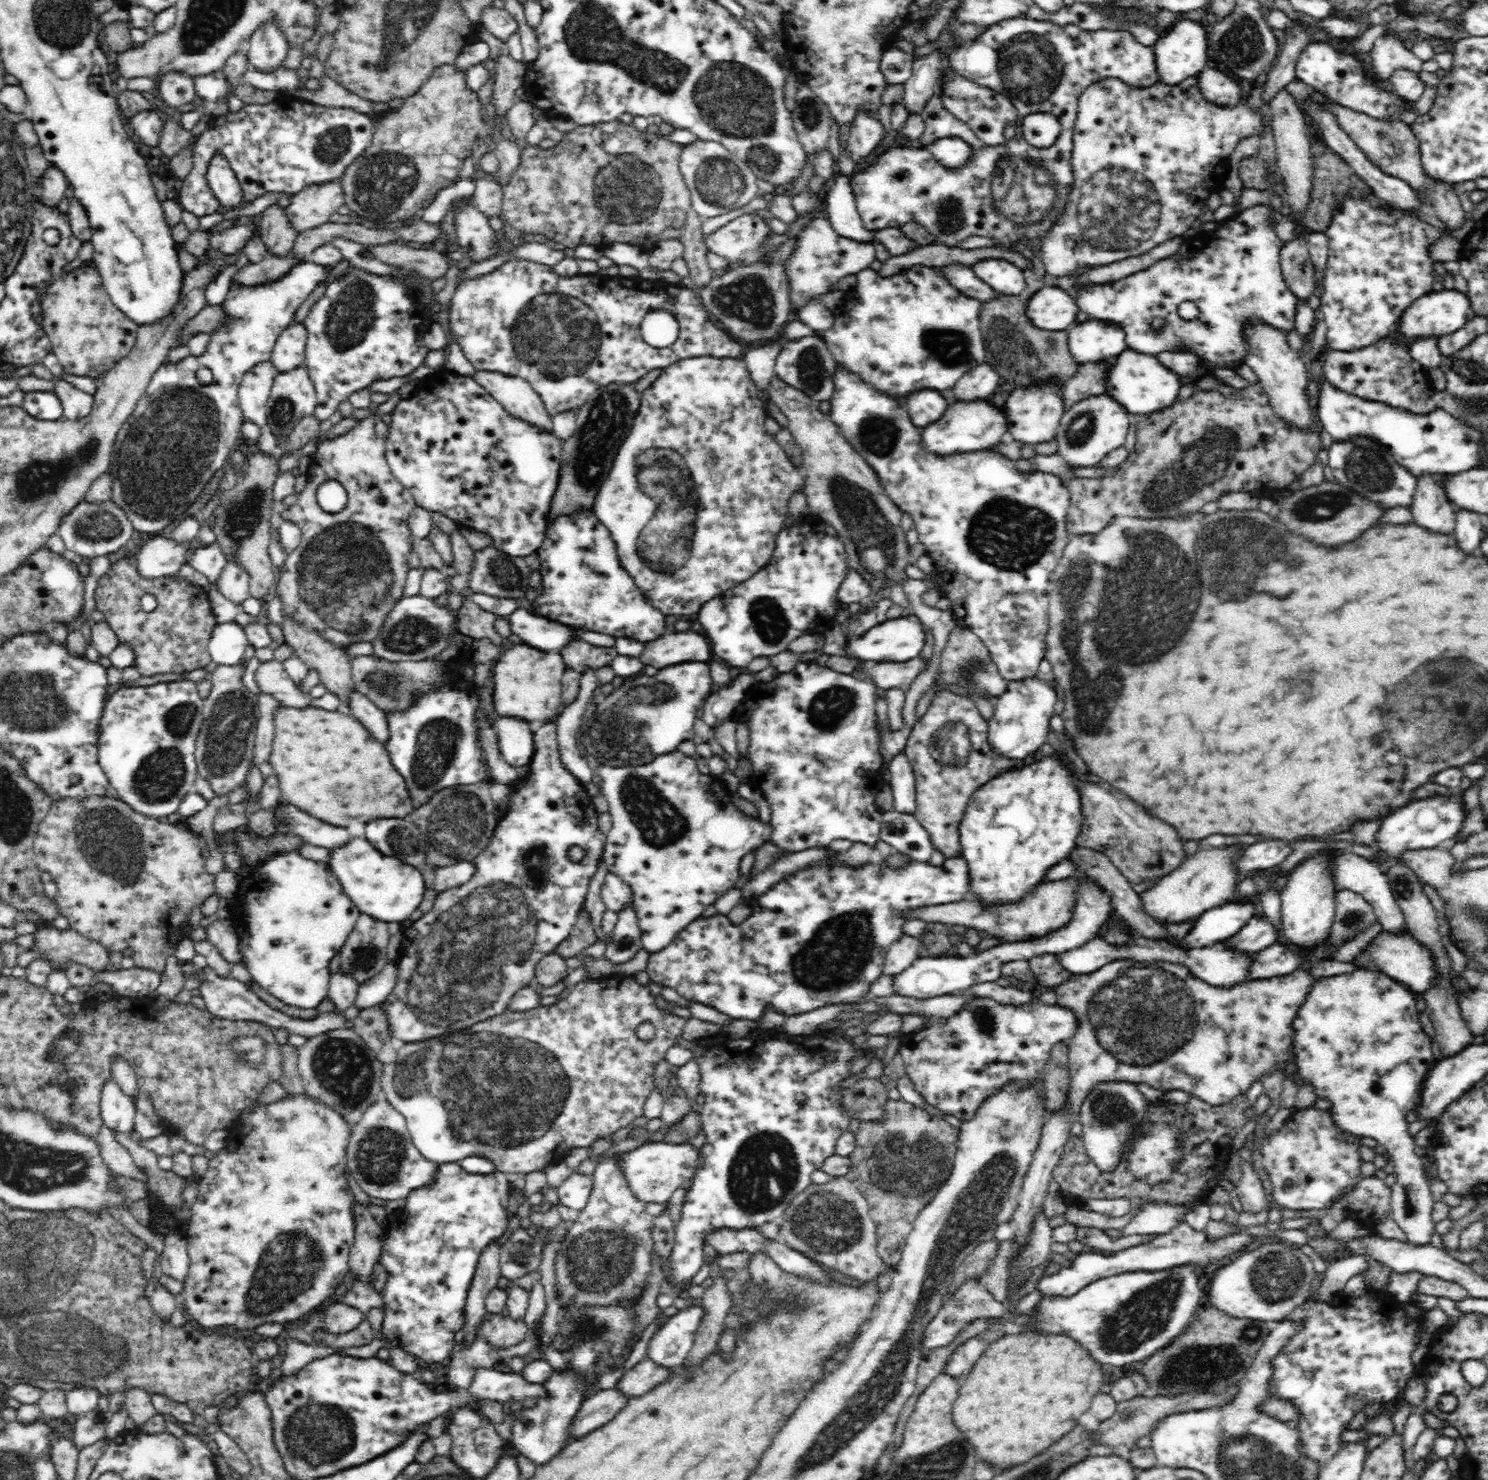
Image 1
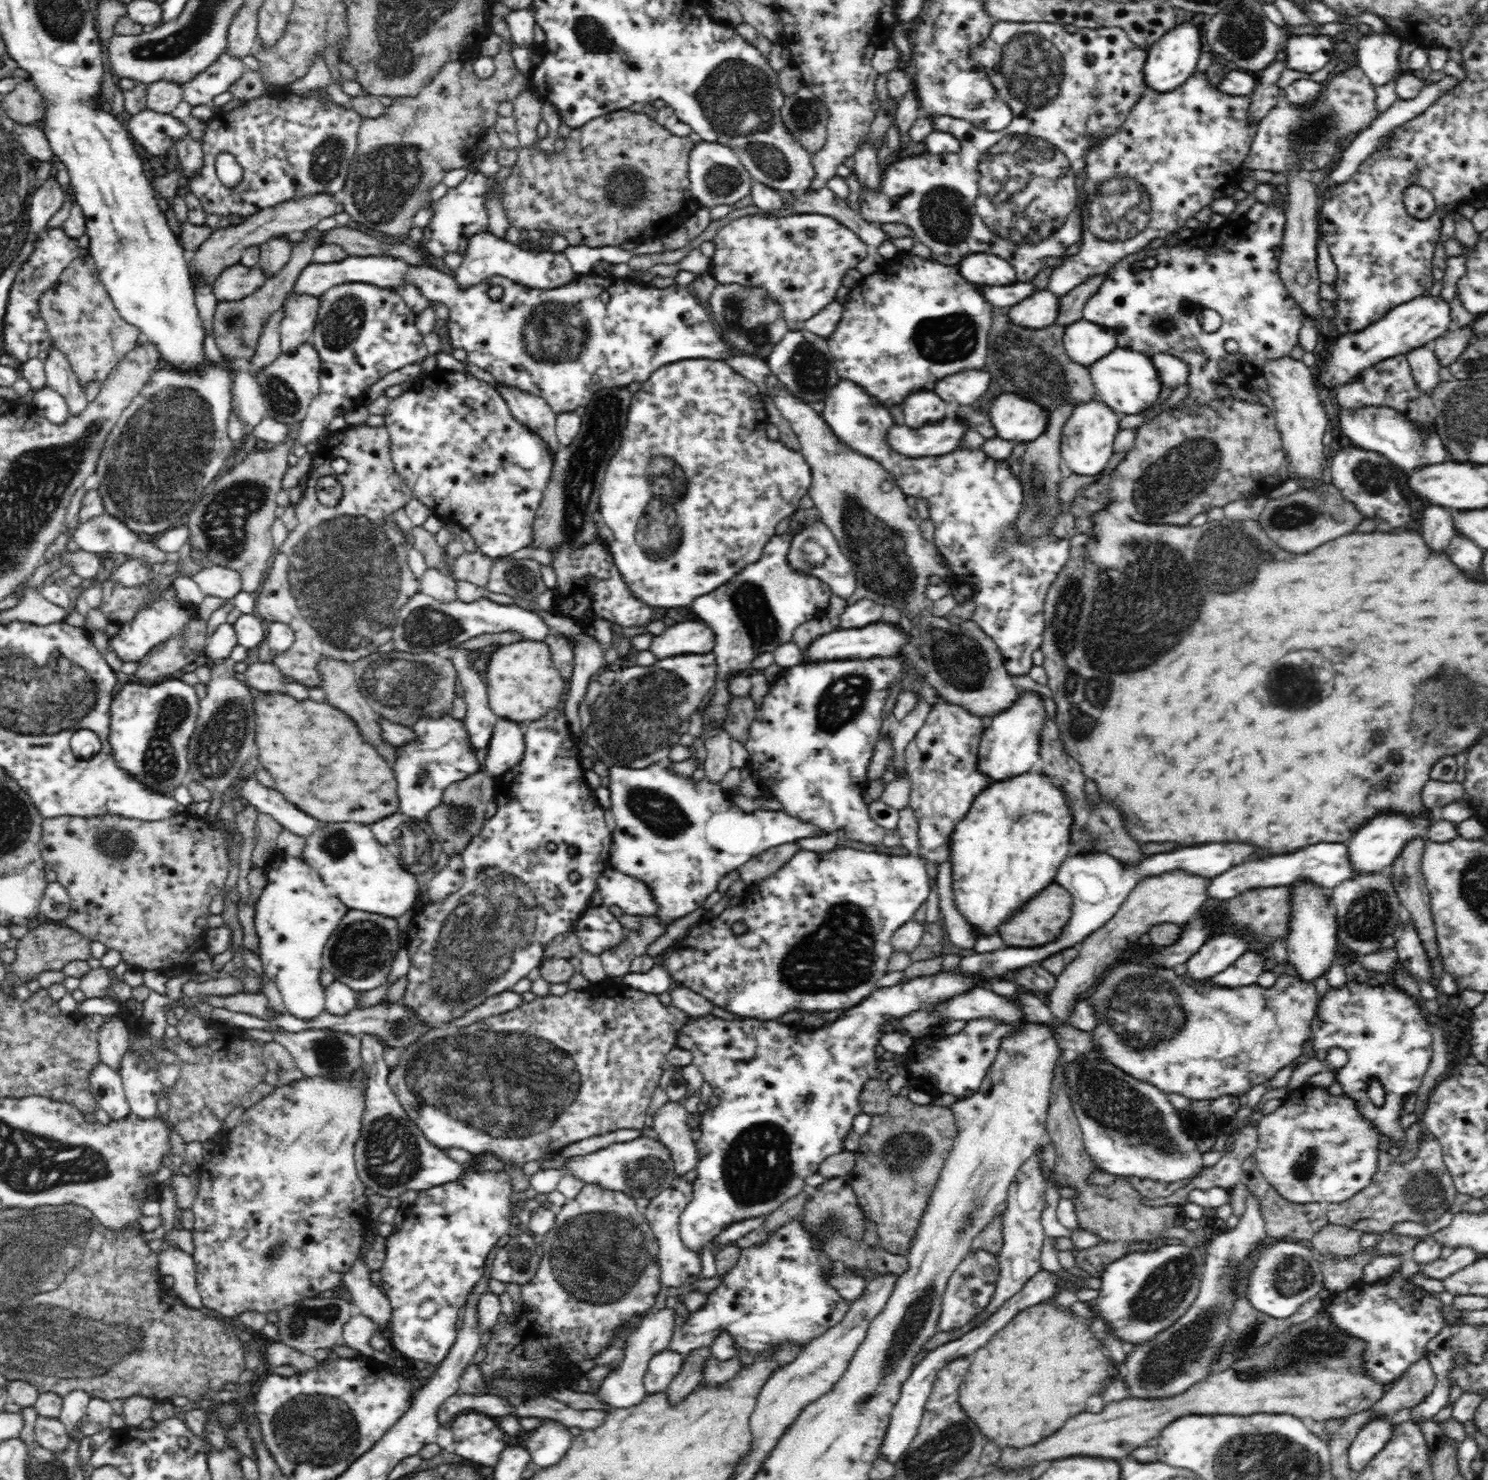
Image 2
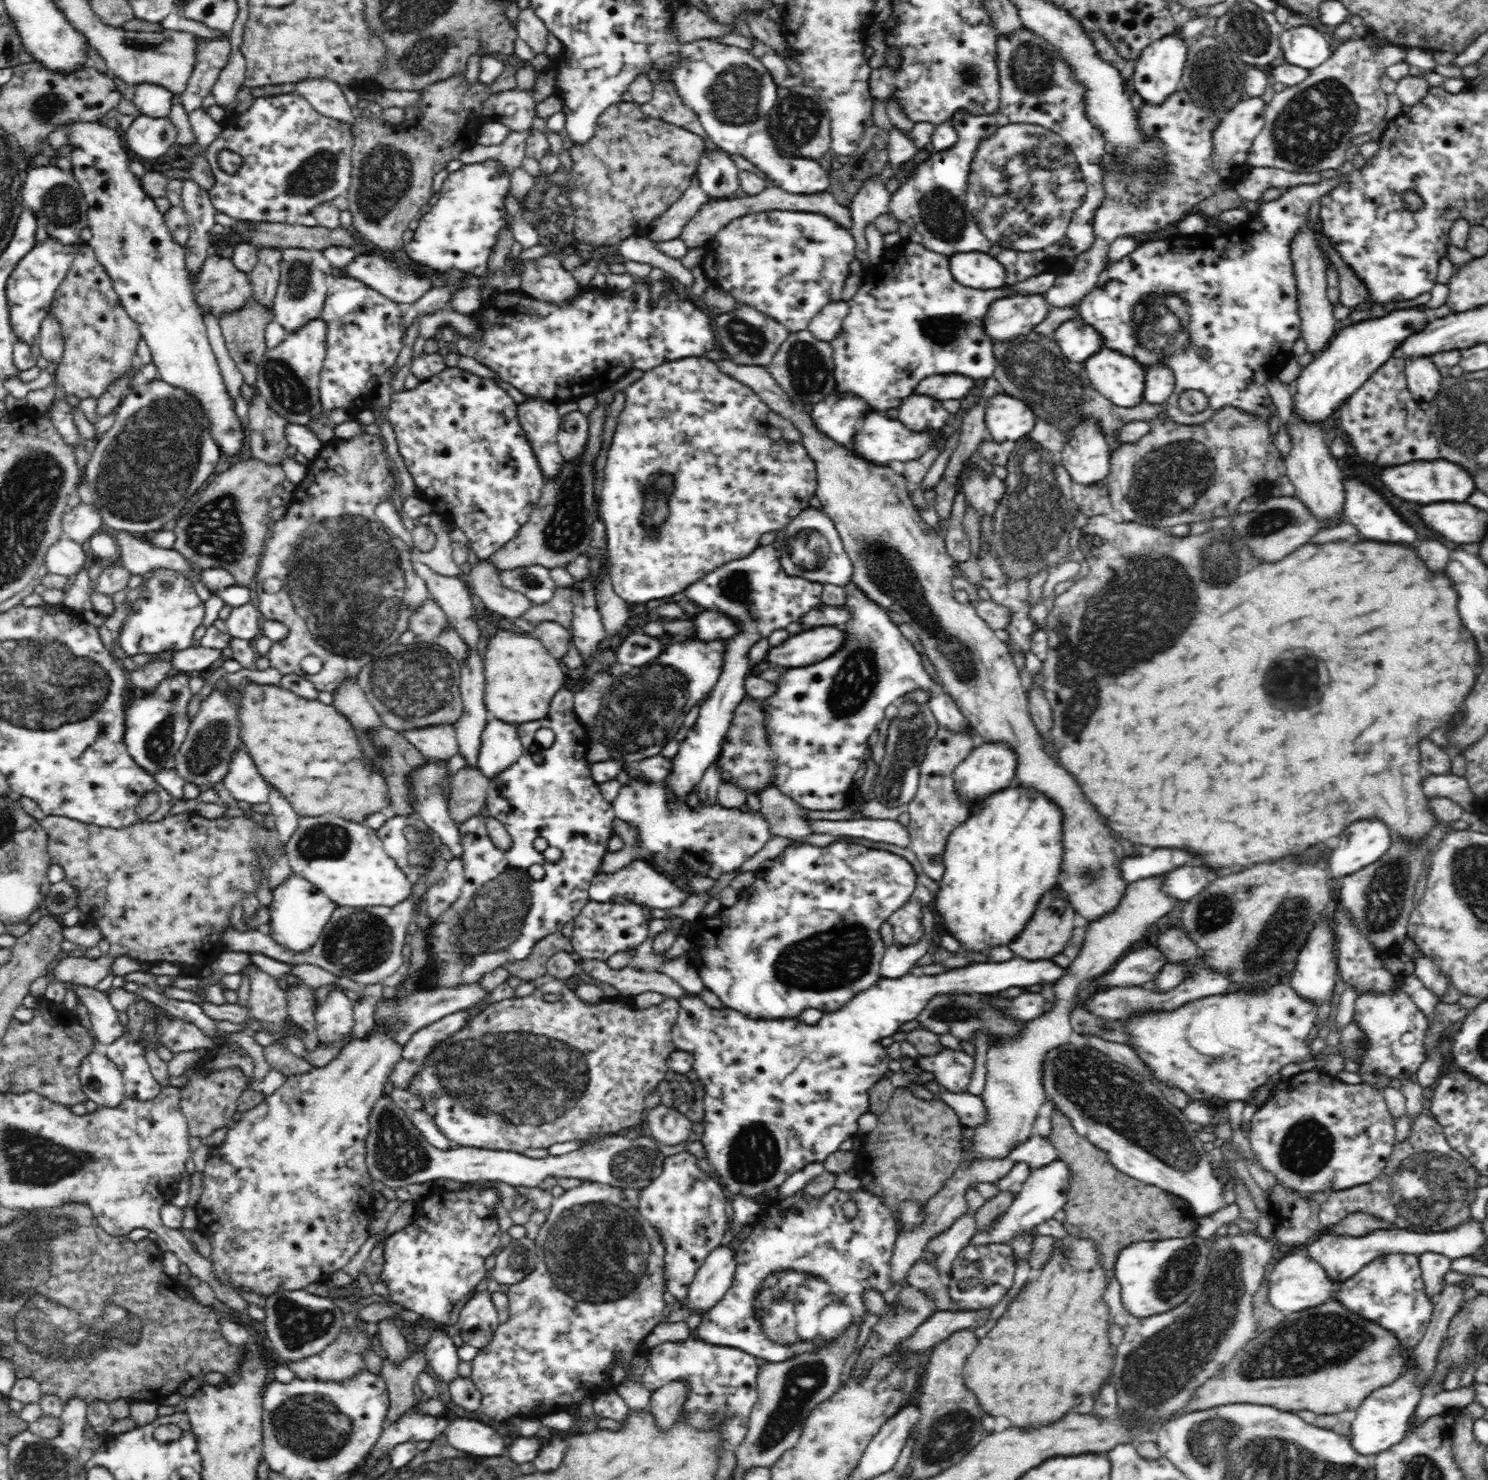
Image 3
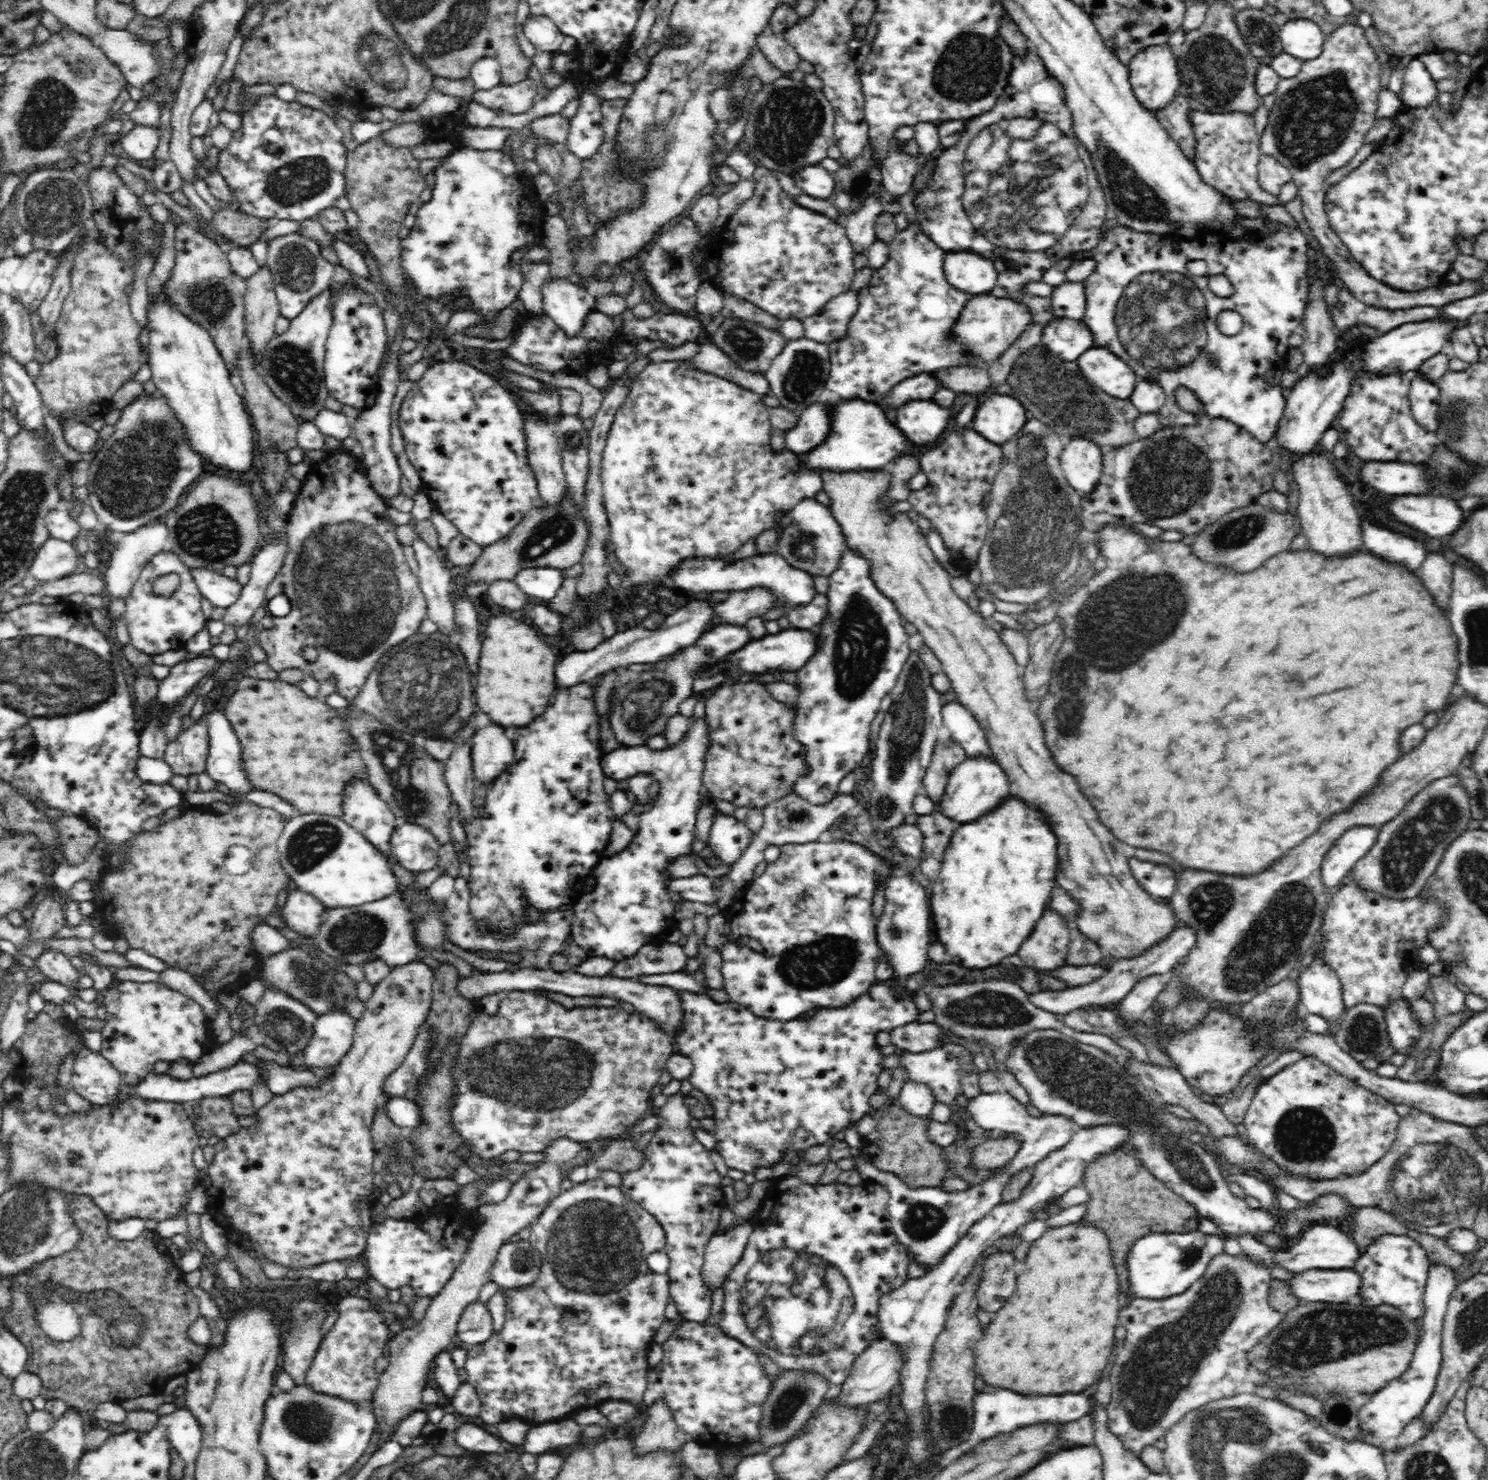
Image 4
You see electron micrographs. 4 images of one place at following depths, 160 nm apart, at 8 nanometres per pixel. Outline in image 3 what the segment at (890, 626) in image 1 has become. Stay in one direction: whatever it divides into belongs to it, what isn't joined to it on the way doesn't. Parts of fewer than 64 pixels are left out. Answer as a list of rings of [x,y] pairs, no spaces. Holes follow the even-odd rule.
[[[832,626],[814,627],[814,630],[791,636],[776,648],[768,650],[765,666],[796,668],[814,664],[834,653],[842,642],[838,642],[838,628]]]

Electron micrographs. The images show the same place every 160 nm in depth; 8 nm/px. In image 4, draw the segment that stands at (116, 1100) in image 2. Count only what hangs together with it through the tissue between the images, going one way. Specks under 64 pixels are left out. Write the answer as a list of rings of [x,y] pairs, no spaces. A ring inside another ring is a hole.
[[[84,1047],[75,1054],[71,1080],[72,1087],[86,1100],[102,1105],[114,1100],[122,1077],[108,1059]]]

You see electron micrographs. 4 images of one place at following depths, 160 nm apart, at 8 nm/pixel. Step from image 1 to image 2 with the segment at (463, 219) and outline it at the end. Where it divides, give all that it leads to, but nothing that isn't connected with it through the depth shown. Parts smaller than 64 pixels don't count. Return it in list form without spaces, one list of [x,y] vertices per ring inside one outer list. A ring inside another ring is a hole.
[[[486,229],[482,234],[470,238],[470,248],[465,252],[460,266],[454,272],[454,281],[458,282],[456,285],[459,288],[466,290],[470,286],[478,286],[477,284],[484,279],[494,275],[509,278],[521,286],[537,290],[554,290],[560,286],[568,286],[578,277],[564,252],[554,253],[546,249],[540,254],[534,254],[531,250],[520,249],[518,245],[498,238]]]

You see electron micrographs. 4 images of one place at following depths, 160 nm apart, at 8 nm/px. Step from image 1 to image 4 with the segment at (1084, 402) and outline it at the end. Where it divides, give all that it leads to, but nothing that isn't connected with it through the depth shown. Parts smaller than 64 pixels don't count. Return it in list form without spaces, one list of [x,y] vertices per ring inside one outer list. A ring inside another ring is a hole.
[[[1086,437],[1066,439],[1059,463],[1069,486],[1080,494],[1092,493],[1103,475],[1104,449]]]

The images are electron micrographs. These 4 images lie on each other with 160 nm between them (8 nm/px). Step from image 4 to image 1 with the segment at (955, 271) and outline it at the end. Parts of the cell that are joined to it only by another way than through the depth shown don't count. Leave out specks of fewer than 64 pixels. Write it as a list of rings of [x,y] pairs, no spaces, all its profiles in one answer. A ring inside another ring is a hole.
[[[989,257],[976,262],[971,268],[980,280],[1004,295],[1020,295],[1028,286],[1027,272],[1004,259]]]

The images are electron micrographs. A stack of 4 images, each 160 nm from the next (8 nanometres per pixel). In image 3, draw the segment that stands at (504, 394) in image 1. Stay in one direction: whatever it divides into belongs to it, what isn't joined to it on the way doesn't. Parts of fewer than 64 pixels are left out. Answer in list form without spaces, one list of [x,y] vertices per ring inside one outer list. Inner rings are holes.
[[[532,398],[518,403],[517,413],[523,434],[538,459],[543,478],[556,480],[565,461],[557,441],[562,417],[557,406],[545,399]]]

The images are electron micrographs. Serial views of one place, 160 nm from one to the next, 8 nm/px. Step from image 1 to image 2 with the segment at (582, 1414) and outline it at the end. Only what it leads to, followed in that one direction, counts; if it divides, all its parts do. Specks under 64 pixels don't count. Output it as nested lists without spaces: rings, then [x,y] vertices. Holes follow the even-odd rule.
[[[658,1309],[654,1313],[650,1313],[638,1325],[633,1336],[624,1345],[625,1355],[622,1362],[619,1364],[617,1370],[612,1371],[601,1382],[596,1396],[602,1404],[613,1406],[614,1409],[622,1407],[631,1407],[637,1405],[643,1398],[648,1395],[642,1379],[648,1368],[649,1360],[655,1353],[662,1352],[669,1345],[669,1340],[672,1338],[673,1330],[678,1327],[674,1323],[674,1316],[676,1309],[665,1309],[664,1311]]]

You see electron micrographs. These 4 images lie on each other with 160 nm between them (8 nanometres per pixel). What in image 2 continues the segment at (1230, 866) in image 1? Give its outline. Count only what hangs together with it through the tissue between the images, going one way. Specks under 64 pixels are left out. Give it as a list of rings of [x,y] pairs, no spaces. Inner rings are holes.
[[[1184,870],[1163,872],[1139,880],[1126,900],[1115,910],[1114,916],[1082,940],[1077,949],[1078,956],[1056,977],[1056,987],[1046,995],[1050,999],[1048,1006],[1053,1020],[1059,1024],[1068,1023],[1069,1016],[1074,1014],[1074,1008],[1079,1002],[1078,996],[1088,992],[1104,974],[1104,970],[1110,968],[1120,956],[1124,956],[1124,950],[1136,944],[1138,938],[1147,934],[1152,926],[1168,922],[1185,925],[1199,914],[1202,904],[1211,899],[1206,895],[1208,884],[1209,878],[1198,877]]]

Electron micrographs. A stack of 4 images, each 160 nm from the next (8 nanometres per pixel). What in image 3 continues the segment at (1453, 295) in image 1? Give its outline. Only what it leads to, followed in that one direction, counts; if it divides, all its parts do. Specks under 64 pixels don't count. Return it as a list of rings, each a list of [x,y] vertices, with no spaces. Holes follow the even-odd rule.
[[[1416,306],[1385,311],[1340,329],[1329,345],[1301,369],[1294,381],[1293,416],[1303,424],[1323,425],[1326,418],[1370,378],[1371,373],[1396,355],[1395,346],[1404,337],[1421,329],[1432,318],[1435,318],[1432,309]]]

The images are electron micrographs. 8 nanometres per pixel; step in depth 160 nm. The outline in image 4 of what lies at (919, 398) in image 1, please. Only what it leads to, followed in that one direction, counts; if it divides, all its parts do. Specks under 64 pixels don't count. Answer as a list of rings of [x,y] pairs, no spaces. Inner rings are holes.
[[[913,400],[900,406],[896,413],[896,424],[903,436],[915,444],[926,444],[938,440],[948,426],[950,412],[928,400]]]

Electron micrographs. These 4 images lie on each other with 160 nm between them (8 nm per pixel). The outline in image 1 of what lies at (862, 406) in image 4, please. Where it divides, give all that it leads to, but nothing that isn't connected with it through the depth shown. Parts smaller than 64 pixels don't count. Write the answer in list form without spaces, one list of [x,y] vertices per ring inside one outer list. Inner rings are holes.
[[[984,400],[954,402],[940,420],[920,429],[919,444],[923,450],[934,455],[976,452],[976,450],[990,451],[992,446],[998,446],[1002,442],[1004,434],[1008,434],[1005,418],[1002,416],[1002,410],[998,410],[996,406]]]

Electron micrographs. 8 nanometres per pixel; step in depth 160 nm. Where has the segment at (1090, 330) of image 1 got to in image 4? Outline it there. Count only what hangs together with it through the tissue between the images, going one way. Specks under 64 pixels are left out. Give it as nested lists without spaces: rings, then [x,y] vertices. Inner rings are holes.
[[[1055,317],[1042,328],[1041,342],[1051,354],[1068,362],[1094,347],[1094,337],[1083,320]]]

